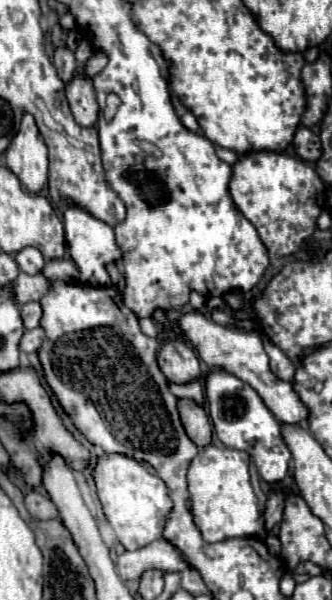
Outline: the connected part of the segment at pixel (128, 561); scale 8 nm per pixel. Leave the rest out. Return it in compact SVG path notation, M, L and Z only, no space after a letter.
M156 539L154 543L136 551L124 551L116 561L116 571L124 581L140 579L140 575L146 569L162 569L162 571L180 573L186 567L188 565L182 553L166 539Z

